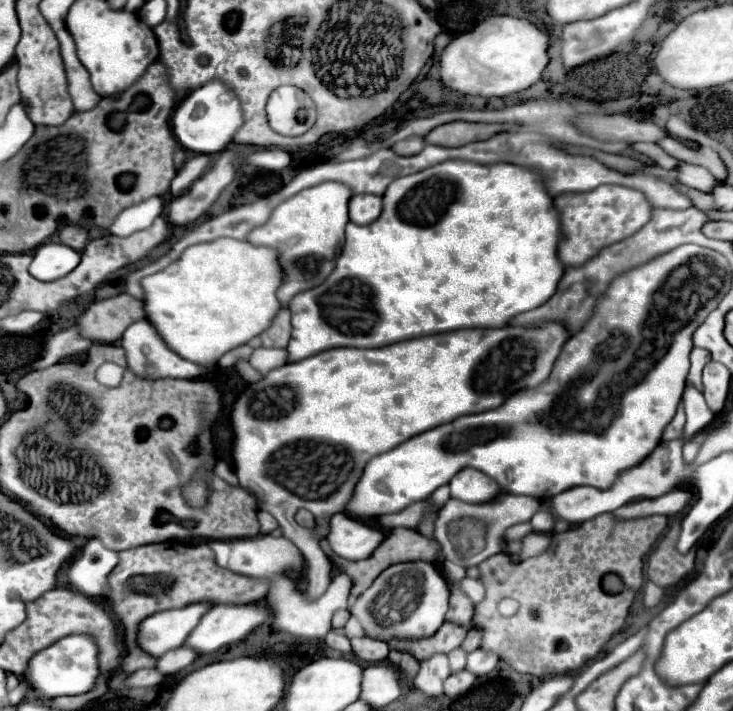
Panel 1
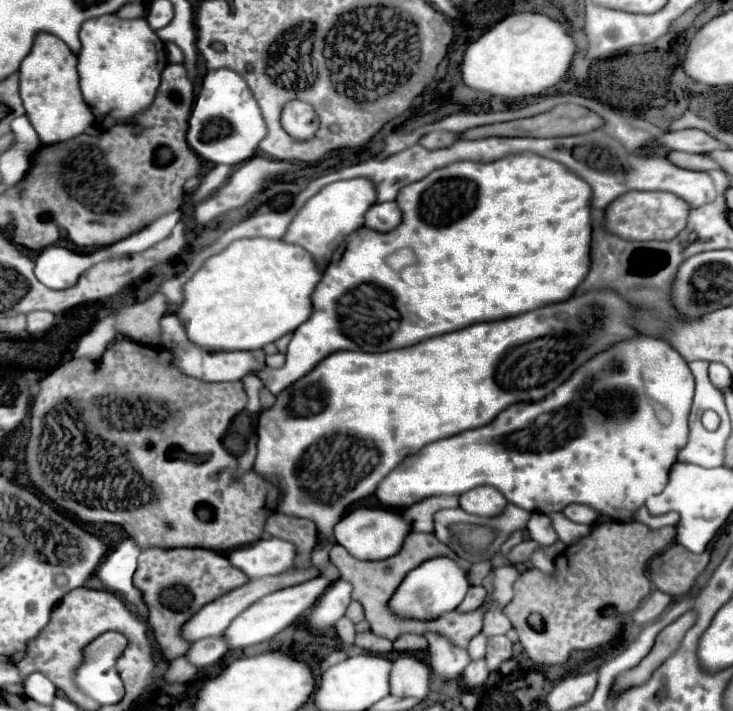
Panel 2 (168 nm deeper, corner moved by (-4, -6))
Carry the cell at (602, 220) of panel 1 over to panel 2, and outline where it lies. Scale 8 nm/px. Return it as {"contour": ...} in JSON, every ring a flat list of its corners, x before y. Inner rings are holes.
{"contour":[[625,192,607,208,607,232,615,232,623,240,671,240,687,224,689,206,671,192]]}

